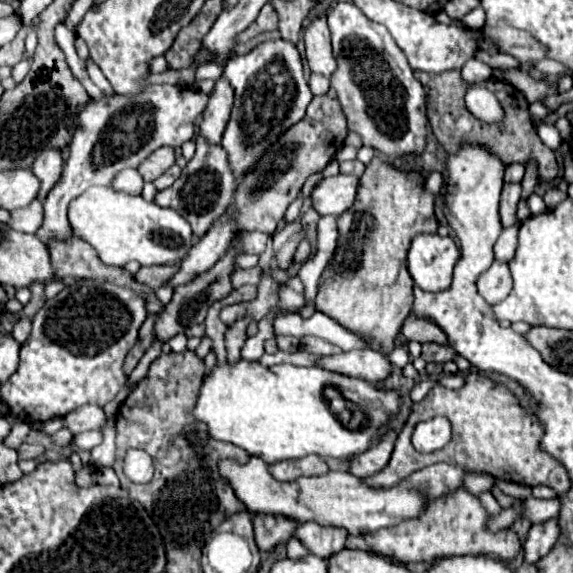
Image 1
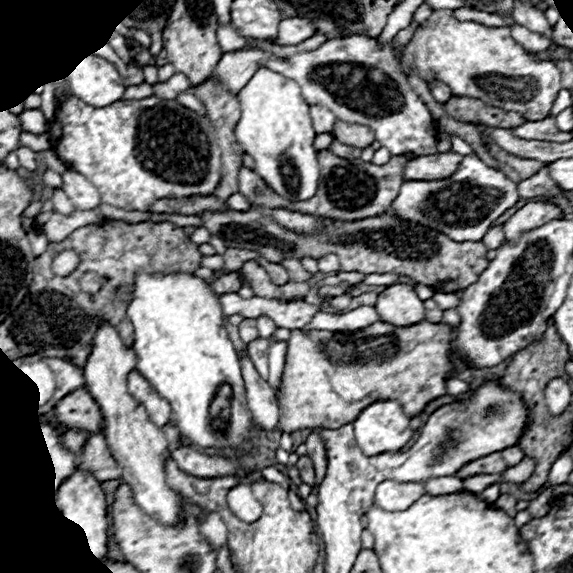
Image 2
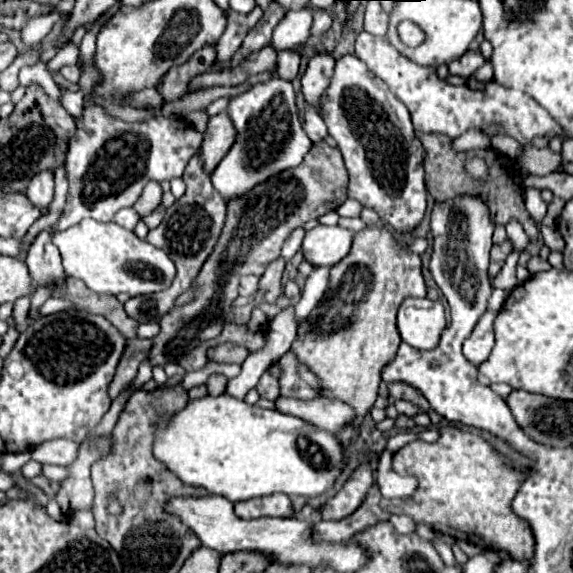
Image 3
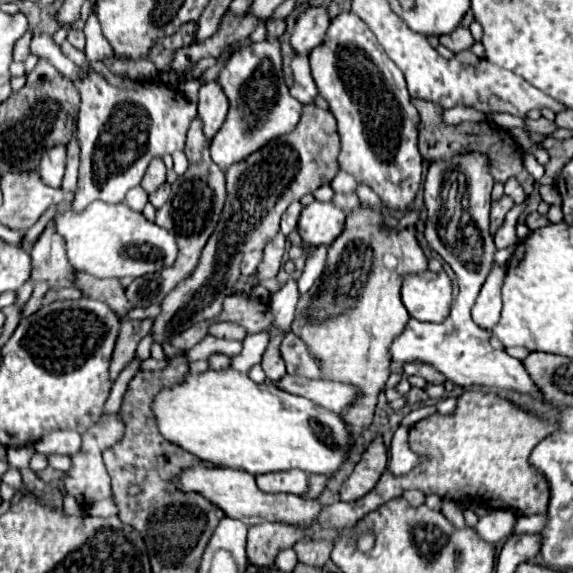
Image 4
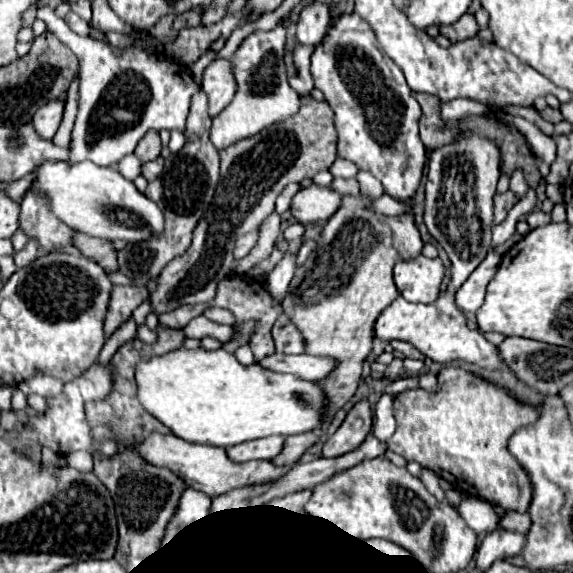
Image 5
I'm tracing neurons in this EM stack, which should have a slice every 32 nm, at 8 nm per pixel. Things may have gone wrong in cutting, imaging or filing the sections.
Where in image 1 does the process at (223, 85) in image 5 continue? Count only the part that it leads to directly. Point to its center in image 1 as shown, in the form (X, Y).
(217, 115)

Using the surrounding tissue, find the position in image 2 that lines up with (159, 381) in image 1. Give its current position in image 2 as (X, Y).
(154, 238)

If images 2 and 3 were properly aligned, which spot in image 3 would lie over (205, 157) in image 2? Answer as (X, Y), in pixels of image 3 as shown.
(95, 328)

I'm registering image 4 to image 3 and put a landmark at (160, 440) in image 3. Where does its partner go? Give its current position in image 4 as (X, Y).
(168, 418)

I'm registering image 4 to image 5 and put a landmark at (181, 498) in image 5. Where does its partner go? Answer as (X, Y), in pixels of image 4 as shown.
(217, 527)

